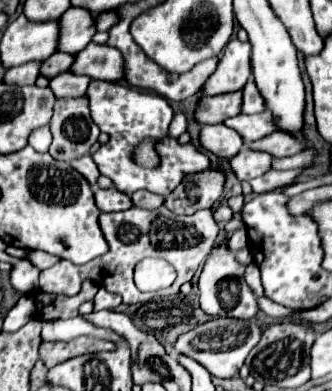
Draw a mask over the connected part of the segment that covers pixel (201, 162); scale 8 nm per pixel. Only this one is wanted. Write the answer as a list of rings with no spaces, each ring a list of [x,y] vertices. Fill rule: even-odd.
[[[92,80],[86,96],[92,120],[98,124],[102,132],[110,134],[110,140],[102,144],[98,152],[92,154],[92,160],[96,162],[100,174],[108,176],[120,192],[130,196],[136,190],[148,190],[168,196],[180,184],[184,174],[192,174],[210,166],[210,158],[198,146],[194,146],[192,142],[180,144],[176,138],[168,136],[168,126],[174,118],[174,110],[166,98],[126,84],[102,82],[102,80]],[[144,138],[154,140],[162,138],[162,164],[156,168],[142,168],[132,160],[136,148]]]

